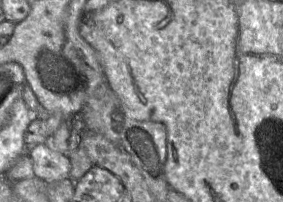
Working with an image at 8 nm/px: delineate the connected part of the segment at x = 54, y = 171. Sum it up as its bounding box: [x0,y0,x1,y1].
[27,144,71,183]

